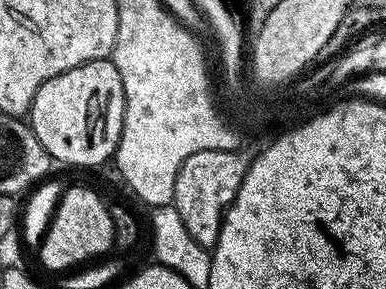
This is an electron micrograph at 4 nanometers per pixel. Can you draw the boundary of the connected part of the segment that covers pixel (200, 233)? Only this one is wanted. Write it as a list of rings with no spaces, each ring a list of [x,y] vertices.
[[[237,149],[195,151],[195,155],[191,155],[191,159],[187,159],[179,167],[179,175],[175,175],[175,191],[171,204],[175,211],[179,211],[183,227],[187,227],[191,239],[195,239],[199,247],[212,250],[217,244],[221,224],[225,221],[225,212],[233,205],[235,195],[251,164],[250,154],[241,152]]]

